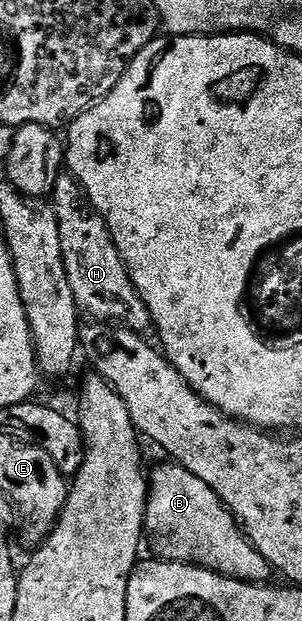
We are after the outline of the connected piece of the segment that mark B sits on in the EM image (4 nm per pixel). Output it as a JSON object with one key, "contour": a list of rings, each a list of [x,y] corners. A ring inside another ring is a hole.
{"contour":[[[165,462],[148,476],[150,495],[147,497],[146,525],[147,531],[158,536],[163,543],[163,555],[169,561],[197,563],[210,571],[217,571],[231,580],[245,580],[251,584],[269,581],[272,569],[269,562],[250,545],[250,539],[242,533],[233,514],[224,506],[222,499],[208,486],[208,482],[200,482],[196,474],[192,474],[179,464]]]}

